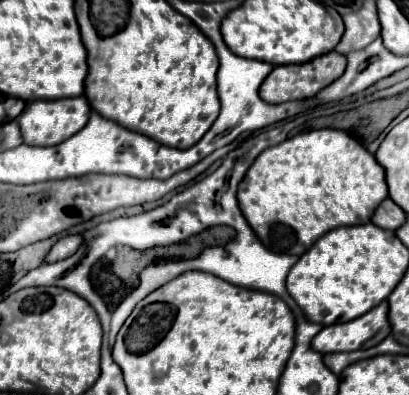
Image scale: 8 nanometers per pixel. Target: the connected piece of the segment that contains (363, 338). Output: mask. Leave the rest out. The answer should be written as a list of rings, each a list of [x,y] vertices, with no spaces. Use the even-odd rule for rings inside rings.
[[[383,300],[379,306],[375,306],[373,310],[355,320],[325,326],[311,342],[313,350],[329,354],[329,352],[351,352],[357,348],[379,344],[391,332],[387,308],[389,308],[387,302]]]

